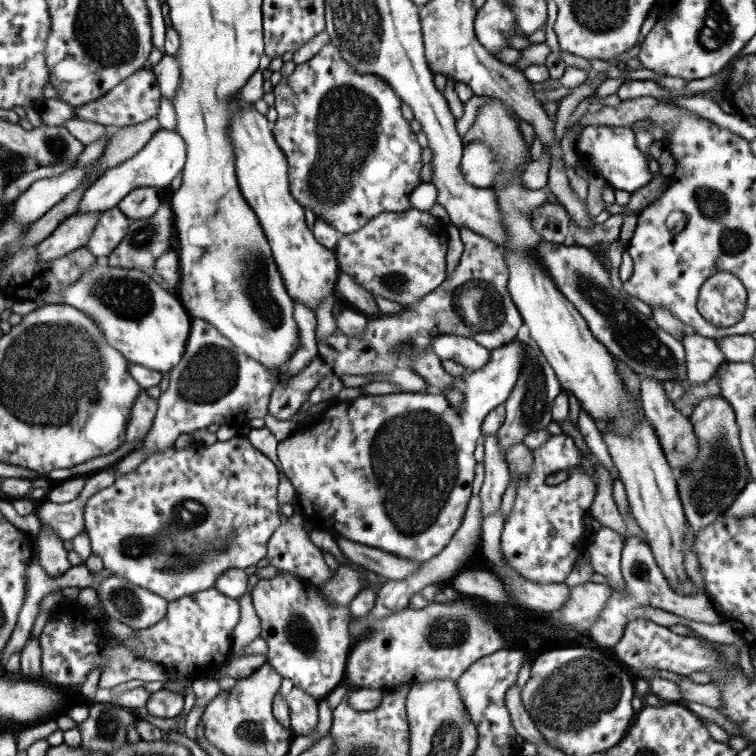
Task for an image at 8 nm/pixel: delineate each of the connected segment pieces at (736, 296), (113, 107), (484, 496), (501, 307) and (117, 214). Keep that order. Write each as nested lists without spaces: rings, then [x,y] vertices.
[[[719,271],[699,287],[696,310],[706,322],[728,328],[744,321],[746,290],[735,275]]]
[[[144,64],[141,69],[119,82],[103,96],[74,108],[76,113],[74,118],[115,128],[141,124],[153,119],[159,109],[160,90],[151,68],[151,65]]]
[[[494,434],[483,437],[483,449],[484,477],[478,490],[478,497],[481,501],[481,516],[484,517],[500,507],[500,500],[510,476],[499,441]]]
[[[467,227],[458,228],[463,250],[457,265],[447,279],[419,301],[403,306],[393,315],[369,318],[362,336],[345,336],[338,329],[317,342],[316,356],[294,376],[284,376],[284,367],[268,370],[276,381],[269,396],[268,412],[278,420],[289,420],[308,400],[311,390],[325,377],[387,373],[391,369],[407,367],[414,354],[430,351],[430,342],[443,334],[471,338],[489,351],[508,344],[522,324],[511,296],[507,294],[507,266],[502,249],[483,235]]]
[[[117,207],[104,210],[99,215],[99,219],[83,247],[87,248],[89,253],[96,258],[109,256],[125,236],[129,223],[128,218]]]

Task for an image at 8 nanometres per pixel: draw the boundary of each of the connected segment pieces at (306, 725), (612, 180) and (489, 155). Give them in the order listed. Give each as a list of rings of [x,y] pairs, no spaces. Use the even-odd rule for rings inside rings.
[[[292,686],[284,696],[290,718],[290,732],[294,736],[309,736],[317,726],[318,700]]]
[[[587,126],[580,135],[579,156],[590,160],[594,164],[595,173],[598,173],[606,185],[613,189],[624,190],[631,193],[641,189],[652,178],[647,170],[648,157],[641,154],[641,150],[635,146],[634,134],[629,127],[620,126]]]
[[[469,142],[462,148],[460,158],[460,172],[467,184],[475,188],[490,188],[497,175],[497,158],[489,146],[481,142]]]

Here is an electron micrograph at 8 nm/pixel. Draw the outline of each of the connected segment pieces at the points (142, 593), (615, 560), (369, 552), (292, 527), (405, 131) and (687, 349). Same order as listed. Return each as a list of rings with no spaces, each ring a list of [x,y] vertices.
[[[109,575],[95,587],[105,614],[130,626],[143,629],[157,624],[167,610],[167,602],[127,580]]]
[[[600,525],[595,538],[585,550],[589,554],[593,572],[604,576],[611,590],[622,590],[625,583],[620,574],[620,554],[624,539],[611,528]]]
[[[337,536],[335,542],[345,558],[385,579],[401,580],[421,567],[421,562],[399,558],[391,552],[360,545],[341,536]]]
[[[293,513],[285,522],[279,523],[267,541],[264,562],[278,570],[288,571],[295,576],[305,578],[313,585],[318,585],[327,581],[334,573],[325,564],[320,548],[309,541],[309,532],[303,528],[303,522],[304,518],[300,513]]]
[[[330,42],[323,45],[315,56],[311,57],[302,65],[295,65],[291,74],[287,77],[281,77],[281,80],[272,87],[274,96],[273,108],[277,111],[277,120],[271,124],[272,135],[277,146],[283,151],[287,161],[287,178],[288,187],[291,196],[303,208],[308,208],[316,216],[317,219],[323,219],[327,224],[332,225],[337,232],[342,235],[351,234],[359,230],[366,222],[369,222],[376,214],[384,212],[403,212],[409,210],[411,203],[409,202],[409,194],[415,186],[422,183],[419,179],[419,170],[421,170],[421,146],[415,139],[415,134],[411,132],[409,123],[403,120],[399,107],[399,97],[395,95],[395,91],[383,81],[381,77],[374,74],[359,74],[355,69],[341,58],[337,47]]]
[[[697,333],[683,335],[680,340],[684,351],[685,377],[687,384],[704,384],[712,378],[716,369],[725,361],[716,340]]]

